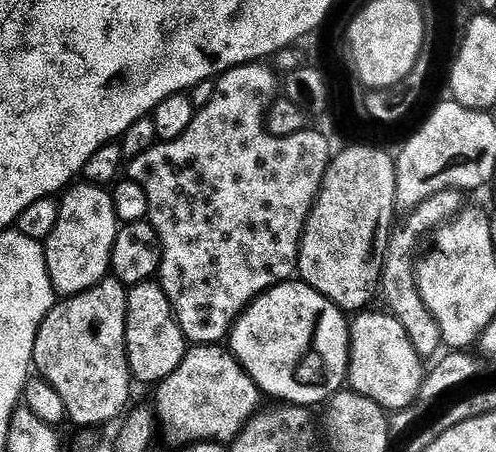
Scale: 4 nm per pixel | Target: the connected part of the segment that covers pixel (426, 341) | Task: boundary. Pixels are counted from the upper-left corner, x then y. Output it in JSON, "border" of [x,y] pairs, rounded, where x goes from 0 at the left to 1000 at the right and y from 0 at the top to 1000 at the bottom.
{"border":[[[879,438],[859,442],[855,456],[843,458],[815,487],[819,493],[810,502],[806,496],[786,518],[764,637],[766,650],[770,655],[776,650],[774,686],[792,697],[796,710],[804,710],[804,719],[813,719],[821,746],[829,746],[829,763],[837,763],[837,781],[845,781],[851,796],[857,799],[871,796],[891,774],[893,761],[885,737],[885,710],[877,710],[877,701],[869,701],[869,684],[861,684],[861,675],[841,637],[837,566],[843,562],[845,540],[851,535],[853,522],[871,511],[875,502],[895,493],[901,482],[899,469],[881,467],[881,449]]]}

